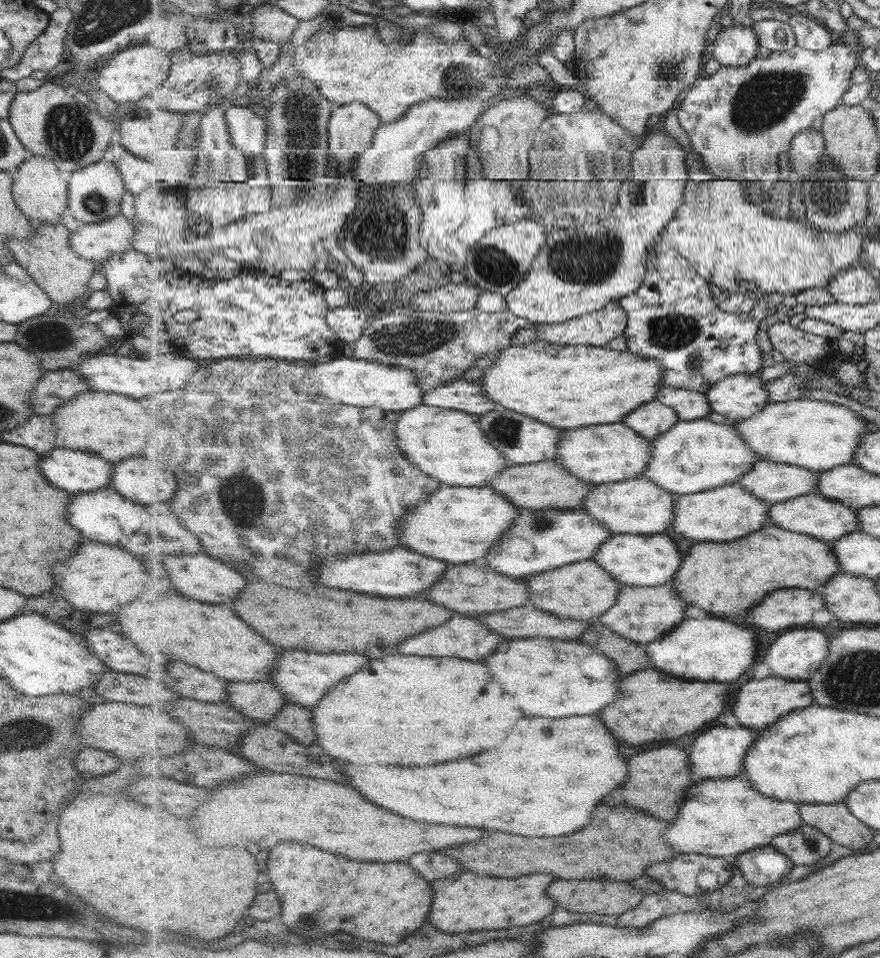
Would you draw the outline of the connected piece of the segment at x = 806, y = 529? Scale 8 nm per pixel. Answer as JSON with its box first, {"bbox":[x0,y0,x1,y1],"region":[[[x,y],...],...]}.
{"bbox":[769,493,860,544],"region":[[[811,493],[797,496],[792,500],[778,502],[769,506],[770,522],[783,527],[785,530],[813,535],[823,542],[834,544],[846,534],[860,530],[860,516],[858,510],[848,507],[845,503],[827,498],[825,495]]]}

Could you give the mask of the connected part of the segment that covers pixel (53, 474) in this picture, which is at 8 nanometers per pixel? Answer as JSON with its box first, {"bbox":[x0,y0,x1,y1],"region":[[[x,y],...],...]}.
{"bbox":[39,448,109,494],"region":[[[55,448],[39,462],[41,474],[57,488],[77,494],[107,487],[109,464],[93,454]]]}

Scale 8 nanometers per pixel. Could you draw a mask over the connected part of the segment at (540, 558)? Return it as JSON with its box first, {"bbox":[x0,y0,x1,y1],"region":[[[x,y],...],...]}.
{"bbox":[483,509,613,578],"region":[[[520,509],[520,516],[514,520],[512,528],[506,530],[504,538],[490,550],[483,564],[510,577],[529,578],[537,573],[593,559],[613,534],[599,519],[583,510]]]}

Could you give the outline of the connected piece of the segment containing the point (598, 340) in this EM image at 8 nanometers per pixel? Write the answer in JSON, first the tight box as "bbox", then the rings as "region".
{"bbox":[537,301,628,347],"region":[[[620,301],[610,302],[604,309],[555,324],[537,325],[537,338],[553,344],[608,347],[609,342],[624,334],[628,314]]]}

